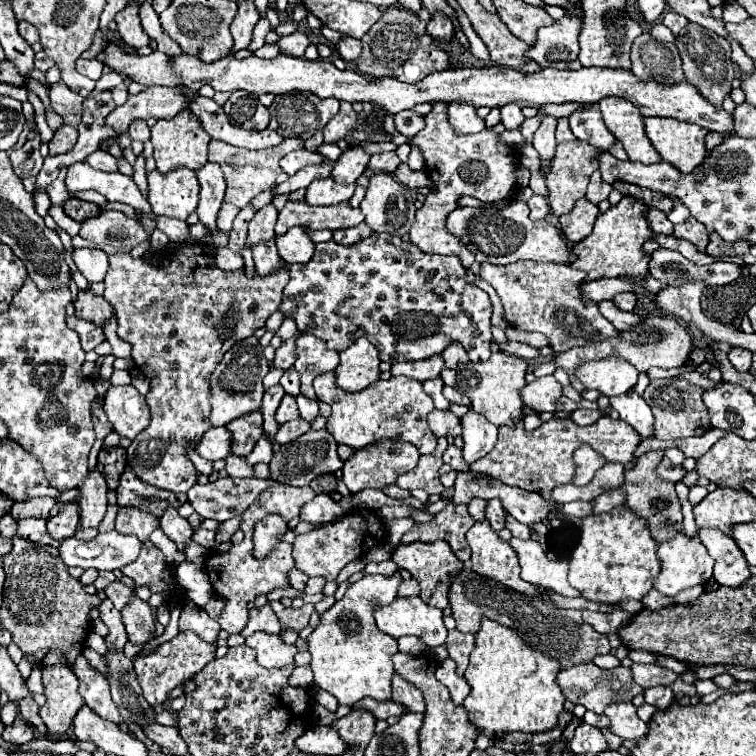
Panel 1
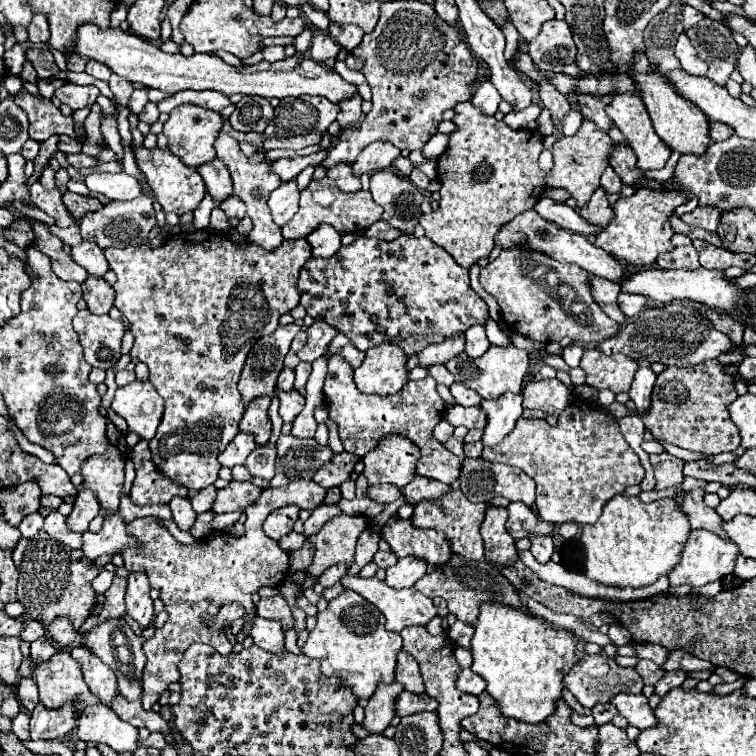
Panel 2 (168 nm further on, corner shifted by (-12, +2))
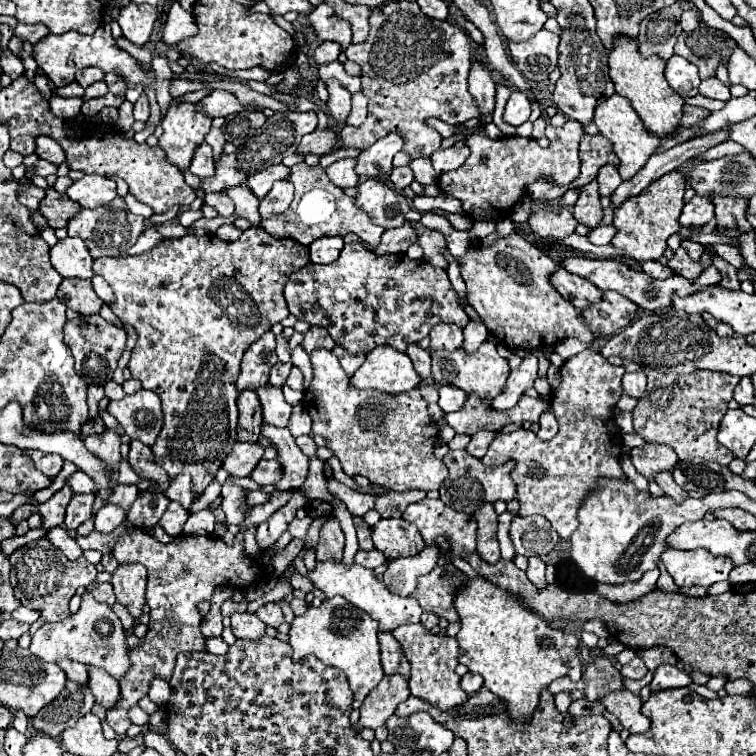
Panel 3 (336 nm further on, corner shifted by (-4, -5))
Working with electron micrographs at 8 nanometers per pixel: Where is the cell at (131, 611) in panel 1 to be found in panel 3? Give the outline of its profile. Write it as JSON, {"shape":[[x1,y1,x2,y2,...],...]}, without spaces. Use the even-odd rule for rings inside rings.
{"shape":[[124,564,112,574,112,586,116,600,128,608,128,612,138,620,142,616,144,592,146,592,146,568,142,564]]}

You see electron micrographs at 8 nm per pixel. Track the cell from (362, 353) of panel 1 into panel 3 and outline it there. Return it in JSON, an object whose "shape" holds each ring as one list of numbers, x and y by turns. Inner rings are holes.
{"shape":[[380,346,366,354,364,364,350,378,350,384,360,390,380,390,388,394,400,394,412,390,420,382,420,376,412,368,412,360,406,352,398,352,392,346]]}

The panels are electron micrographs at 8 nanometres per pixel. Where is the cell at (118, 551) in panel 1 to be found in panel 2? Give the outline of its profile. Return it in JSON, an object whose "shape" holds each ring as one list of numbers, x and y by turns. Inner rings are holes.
{"shape":[[118,511,104,513,104,525,98,533,92,533,92,531,84,533,82,551,88,559,122,553,126,547,138,547,138,545,130,535,126,535,126,523]]}

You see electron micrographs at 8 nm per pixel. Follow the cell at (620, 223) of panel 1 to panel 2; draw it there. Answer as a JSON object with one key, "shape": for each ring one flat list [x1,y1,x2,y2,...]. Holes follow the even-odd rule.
{"shape":[[664,183,662,189,640,187,632,197,618,199,614,203,614,219,610,225,596,235,596,245,614,255,620,261,626,261,634,267,646,267,656,261,656,257,664,251,672,251,670,237,674,235,670,225,670,215,674,215,676,207,688,203,688,195,684,189,672,187,672,183]]}

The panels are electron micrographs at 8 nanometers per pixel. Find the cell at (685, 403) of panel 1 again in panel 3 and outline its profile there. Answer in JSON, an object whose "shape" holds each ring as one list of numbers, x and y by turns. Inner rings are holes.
{"shape":[[650,370,646,394,638,400,632,412,636,434,646,442,670,446,680,460,702,458,728,466,734,456,716,440,716,434,738,380,740,378,732,374,712,370,694,370,690,374,662,374,658,370]]}

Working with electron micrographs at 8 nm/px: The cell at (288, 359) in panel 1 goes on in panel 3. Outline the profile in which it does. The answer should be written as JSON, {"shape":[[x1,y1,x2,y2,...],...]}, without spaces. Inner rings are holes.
{"shape":[[312,326,312,328,304,334,302,348,304,348,308,354,310,354,312,350,316,350,316,348,328,348,328,350,332,350,332,348,334,348,334,340,328,336,328,332,326,332,324,328]]}

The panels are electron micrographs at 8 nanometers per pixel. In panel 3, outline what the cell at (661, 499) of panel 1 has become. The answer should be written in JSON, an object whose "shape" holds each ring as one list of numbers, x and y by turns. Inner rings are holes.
{"shape":[[646,444,642,448,634,448,630,458,636,470,650,482,654,482,654,478,660,472,672,472,674,466,678,464,676,452,670,446,660,446,660,444]]}

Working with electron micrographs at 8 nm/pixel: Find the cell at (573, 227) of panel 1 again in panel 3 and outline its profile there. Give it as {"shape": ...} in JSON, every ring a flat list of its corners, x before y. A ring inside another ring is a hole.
{"shape":[[592,180,590,184,586,184,574,204,574,218,588,226,588,228,596,228,602,222,604,210,600,206,600,194,598,194,598,184,596,180]]}

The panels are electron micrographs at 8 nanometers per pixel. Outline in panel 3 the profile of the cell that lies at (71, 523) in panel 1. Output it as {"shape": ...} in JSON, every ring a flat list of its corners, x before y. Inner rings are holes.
{"shape":[[76,494,76,496,72,496,72,500,66,508,66,520,64,520,66,530,76,530,82,522,92,518,94,498,96,498,94,494]]}

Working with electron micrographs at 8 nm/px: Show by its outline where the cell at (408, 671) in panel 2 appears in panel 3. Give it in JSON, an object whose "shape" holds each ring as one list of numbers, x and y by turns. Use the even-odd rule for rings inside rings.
{"shape":[[380,632,380,648,382,648,382,668,388,676,400,674,404,680,410,678,410,662,406,660,402,646,396,642,396,638,388,632]]}

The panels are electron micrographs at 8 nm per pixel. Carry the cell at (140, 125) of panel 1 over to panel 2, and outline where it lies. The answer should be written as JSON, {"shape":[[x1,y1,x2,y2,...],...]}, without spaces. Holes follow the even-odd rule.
{"shape":[[148,101,148,103,146,103,146,107,142,109,142,113,138,115,138,119,140,119,140,121,146,121,146,123,150,123,150,125,152,125,152,123,158,119,158,115,160,115,160,111,158,111,156,103]]}

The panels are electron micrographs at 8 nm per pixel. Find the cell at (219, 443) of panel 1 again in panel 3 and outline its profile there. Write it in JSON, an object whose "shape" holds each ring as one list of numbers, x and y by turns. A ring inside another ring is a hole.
{"shape":[[236,442,232,452,226,456,222,468,230,474,230,476,250,476,252,468,258,464,258,460,262,458,264,448,256,442]]}

